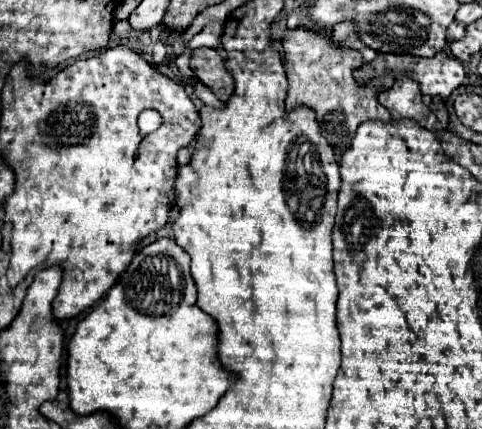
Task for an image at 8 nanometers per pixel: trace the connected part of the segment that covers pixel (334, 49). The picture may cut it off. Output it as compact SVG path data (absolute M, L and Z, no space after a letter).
M296 28L286 30L284 34L284 50L286 50L286 76L288 76L288 96L286 96L286 112L296 108L310 108L316 112L316 120L320 124L322 136L334 146L336 158L346 152L350 146L356 128L368 120L390 122L390 114L378 102L378 94L382 90L392 88L394 78L382 76L374 78L368 86L358 86L352 72L362 66L362 54L358 50L348 50L340 46L332 46L330 38L324 38L318 32Z

